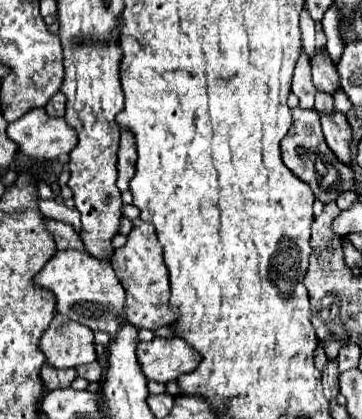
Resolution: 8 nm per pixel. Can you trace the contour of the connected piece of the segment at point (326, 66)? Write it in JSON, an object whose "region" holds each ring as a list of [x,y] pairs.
{"region":[[[326,48],[316,50],[316,54],[310,58],[310,66],[312,66],[314,86],[328,94],[334,94],[334,90],[340,86],[338,72],[336,72],[336,66],[332,66],[332,60],[330,60]]]}

